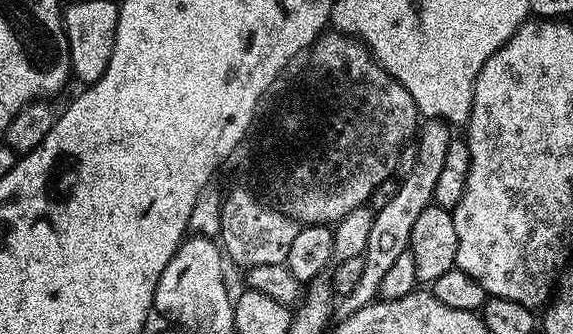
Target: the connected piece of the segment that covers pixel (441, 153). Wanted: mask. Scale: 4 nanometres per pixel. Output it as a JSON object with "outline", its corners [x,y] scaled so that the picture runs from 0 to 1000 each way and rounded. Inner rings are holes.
{"outline":[[[742,353],[731,371],[729,401],[724,407],[723,434],[729,446],[724,503],[709,530],[700,533],[695,566],[688,584],[663,626],[654,635],[646,680],[644,719],[632,763],[634,799],[630,838],[618,853],[618,868],[609,883],[599,886],[586,913],[588,940],[595,952],[616,943],[625,925],[654,904],[661,886],[667,841],[672,838],[675,808],[695,781],[698,766],[710,760],[716,698],[736,629],[752,617],[763,566],[766,521],[778,494],[778,458],[789,443],[792,413],[791,383],[773,356]]]}

